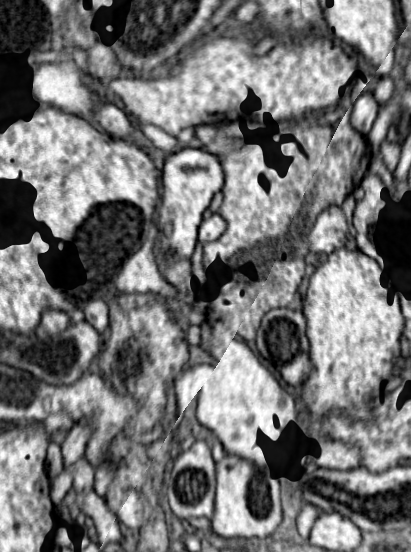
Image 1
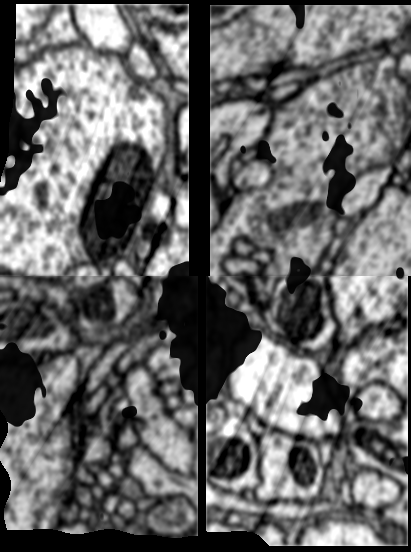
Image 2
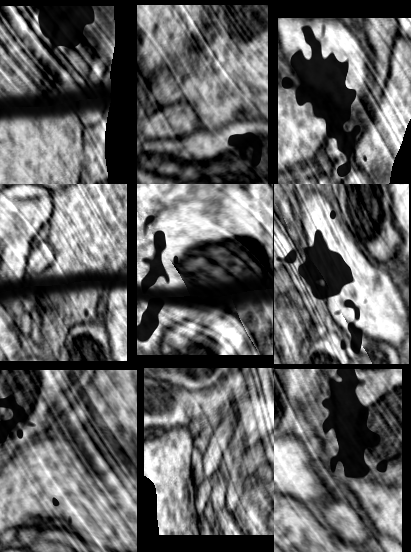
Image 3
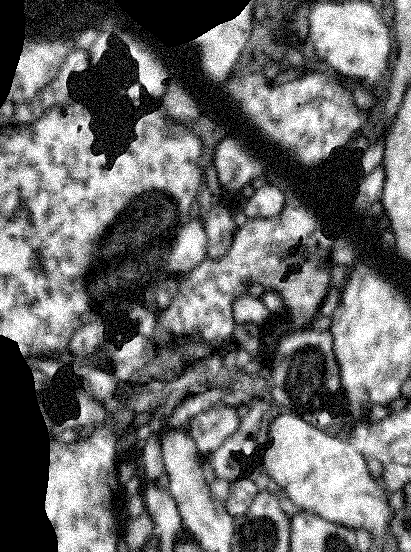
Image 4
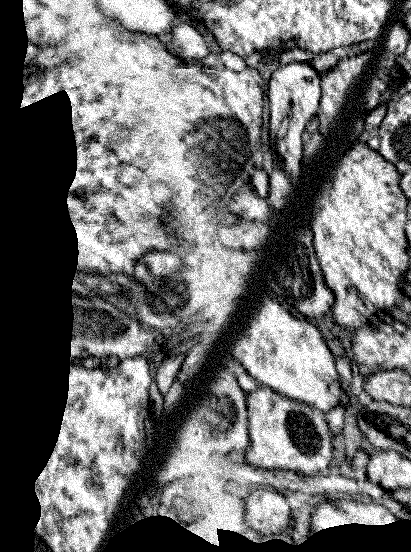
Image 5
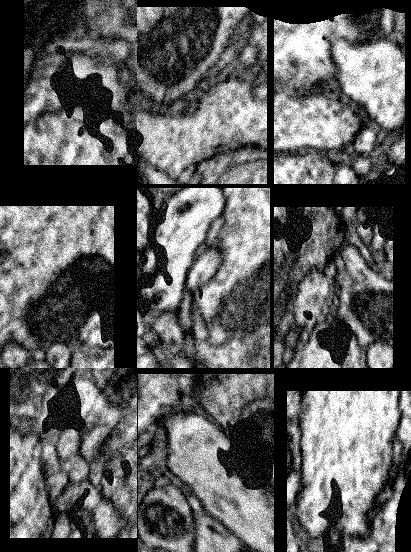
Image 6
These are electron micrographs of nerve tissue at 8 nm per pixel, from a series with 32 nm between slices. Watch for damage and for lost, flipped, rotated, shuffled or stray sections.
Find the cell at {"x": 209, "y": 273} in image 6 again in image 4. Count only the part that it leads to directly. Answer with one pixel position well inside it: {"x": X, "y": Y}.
{"x": 267, "y": 202}

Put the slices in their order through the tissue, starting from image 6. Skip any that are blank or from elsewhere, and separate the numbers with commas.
6, 1, 3, 5, 2, 4

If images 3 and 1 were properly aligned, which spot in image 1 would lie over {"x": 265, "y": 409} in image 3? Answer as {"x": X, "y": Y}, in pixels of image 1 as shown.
{"x": 124, "y": 401}

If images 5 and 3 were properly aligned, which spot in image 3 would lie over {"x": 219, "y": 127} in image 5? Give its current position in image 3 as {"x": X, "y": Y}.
{"x": 227, "y": 250}

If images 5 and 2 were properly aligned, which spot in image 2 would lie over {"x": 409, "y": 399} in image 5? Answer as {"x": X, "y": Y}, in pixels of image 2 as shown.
{"x": 388, "y": 413}

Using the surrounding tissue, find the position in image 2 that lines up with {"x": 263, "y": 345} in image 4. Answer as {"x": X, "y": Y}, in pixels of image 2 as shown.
{"x": 256, "y": 287}

